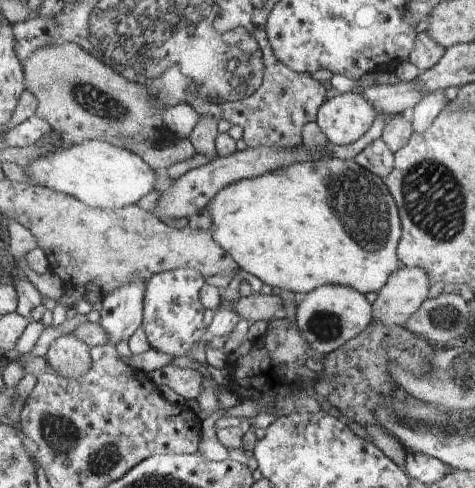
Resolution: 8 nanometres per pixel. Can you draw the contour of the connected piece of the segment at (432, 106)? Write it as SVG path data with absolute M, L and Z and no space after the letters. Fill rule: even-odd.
M438 90L431 93L427 98L417 103L416 107L410 111L413 121L413 131L423 134L435 122L435 119L443 114L443 107L447 105L451 98L451 90Z

